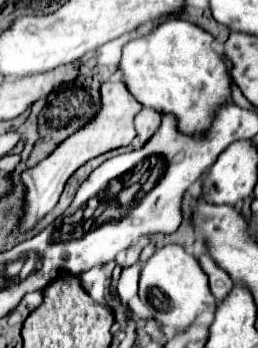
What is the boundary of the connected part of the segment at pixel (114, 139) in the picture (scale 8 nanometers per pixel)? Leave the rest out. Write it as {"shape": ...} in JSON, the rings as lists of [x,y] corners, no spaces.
{"shape":[[[105,82],[101,86],[101,110],[97,112],[93,122],[89,122],[85,128],[81,128],[79,132],[69,136],[65,142],[61,142],[61,146],[55,148],[55,152],[49,158],[39,162],[35,168],[29,168],[23,172],[21,178],[23,178],[23,184],[27,186],[27,196],[25,196],[27,210],[25,210],[25,216],[19,224],[19,228],[27,230],[27,228],[35,226],[49,210],[53,210],[53,206],[57,204],[57,200],[63,192],[65,182],[79,166],[83,166],[91,158],[101,156],[109,150],[115,150],[119,146],[129,146],[131,140],[135,138],[133,118],[139,112],[141,112],[141,106],[139,106],[139,102],[135,102],[135,98],[127,90],[125,82]]]}

